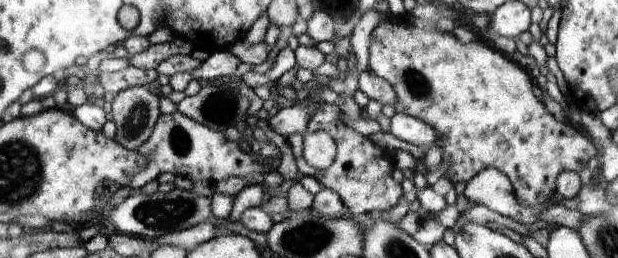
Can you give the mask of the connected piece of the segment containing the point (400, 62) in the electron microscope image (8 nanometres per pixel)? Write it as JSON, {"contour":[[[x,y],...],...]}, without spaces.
{"contour":[[[396,18],[378,25],[370,38],[368,70],[393,87],[396,95],[393,107],[397,114],[420,119],[437,132],[438,139],[432,145],[443,150],[441,162],[449,161],[444,175],[454,185],[466,184],[485,168],[495,168],[511,180],[518,203],[532,208],[550,201],[557,193],[555,179],[559,173],[580,173],[589,167],[591,158],[599,155],[593,142],[574,129],[574,125],[555,119],[535,97],[531,87],[536,75],[497,51],[492,44],[477,41],[463,44],[452,33],[418,30],[415,23],[406,24]]]}

